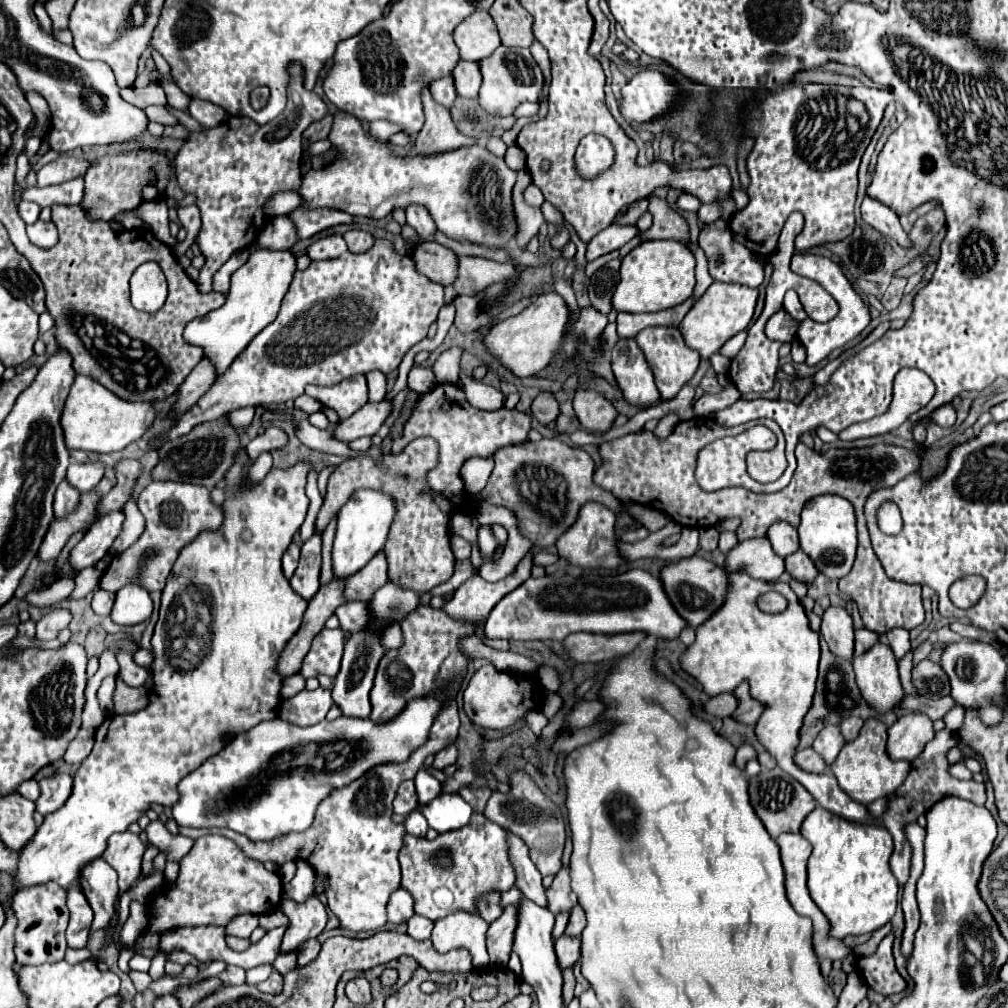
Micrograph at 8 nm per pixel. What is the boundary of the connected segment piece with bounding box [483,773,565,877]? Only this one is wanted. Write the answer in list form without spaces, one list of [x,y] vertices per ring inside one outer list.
[[[523,773],[511,775],[511,791],[505,793],[493,793],[485,807],[485,817],[489,817],[493,823],[519,833],[523,841],[529,847],[529,857],[539,869],[543,877],[555,875],[561,869],[561,853],[565,845],[565,817],[557,805],[553,805],[541,789]]]

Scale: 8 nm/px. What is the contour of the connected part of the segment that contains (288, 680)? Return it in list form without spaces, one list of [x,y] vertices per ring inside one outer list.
[[[295,673],[295,675],[291,675],[291,677],[283,677],[279,697],[281,697],[281,699],[289,699],[289,697],[297,695],[303,687],[305,687],[305,679],[303,679],[299,673]]]

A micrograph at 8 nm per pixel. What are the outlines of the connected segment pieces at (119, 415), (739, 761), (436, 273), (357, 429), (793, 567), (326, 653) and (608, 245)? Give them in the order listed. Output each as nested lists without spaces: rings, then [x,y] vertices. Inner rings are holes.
[[[77,375],[61,413],[61,427],[67,449],[81,449],[87,453],[113,453],[141,437],[153,419],[155,409],[151,403],[123,401],[95,379]]]
[[[743,741],[743,743],[739,745],[739,749],[737,749],[735,765],[741,767],[741,769],[745,769],[745,763],[747,763],[751,757],[757,757],[757,751],[755,751],[755,747],[753,747],[749,741]]]
[[[435,241],[415,243],[411,247],[411,259],[415,269],[435,283],[451,285],[457,275],[457,255]]]
[[[383,399],[379,403],[367,403],[349,419],[341,421],[335,427],[333,435],[345,443],[363,435],[375,435],[391,413],[393,413],[393,401],[389,399]]]
[[[799,549],[799,551],[795,551],[793,555],[789,555],[787,559],[785,559],[785,567],[787,567],[787,573],[793,577],[793,579],[797,579],[797,581],[803,581],[803,583],[807,583],[807,581],[813,581],[815,577],[817,577],[817,567],[813,565],[813,561]]]
[[[321,629],[321,633],[317,633],[313,639],[307,657],[303,659],[301,675],[305,679],[317,677],[319,673],[331,673],[331,677],[335,677],[343,655],[343,639],[343,629]]]
[[[611,224],[593,237],[587,245],[587,259],[593,261],[609,251],[619,249],[638,234],[638,228],[630,225]]]

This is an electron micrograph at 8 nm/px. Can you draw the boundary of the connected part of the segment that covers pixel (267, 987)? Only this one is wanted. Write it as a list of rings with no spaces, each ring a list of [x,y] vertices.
[[[279,971],[271,973],[271,977],[267,981],[263,981],[263,983],[259,983],[257,989],[265,991],[265,993],[281,993],[281,989],[283,989],[283,975]]]

